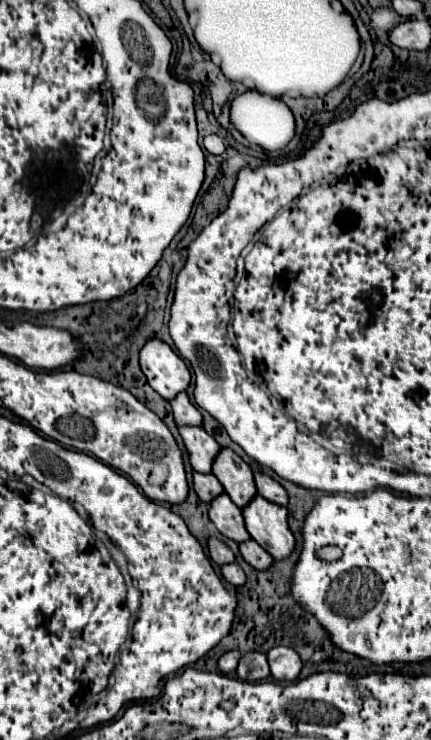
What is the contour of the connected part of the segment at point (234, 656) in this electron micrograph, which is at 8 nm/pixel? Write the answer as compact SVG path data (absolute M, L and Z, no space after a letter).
M230 650L230 652L226 652L220 660L218 660L218 666L220 666L220 670L224 672L224 674L232 674L234 670L236 670L236 666L238 666L238 662L240 662L240 650Z

